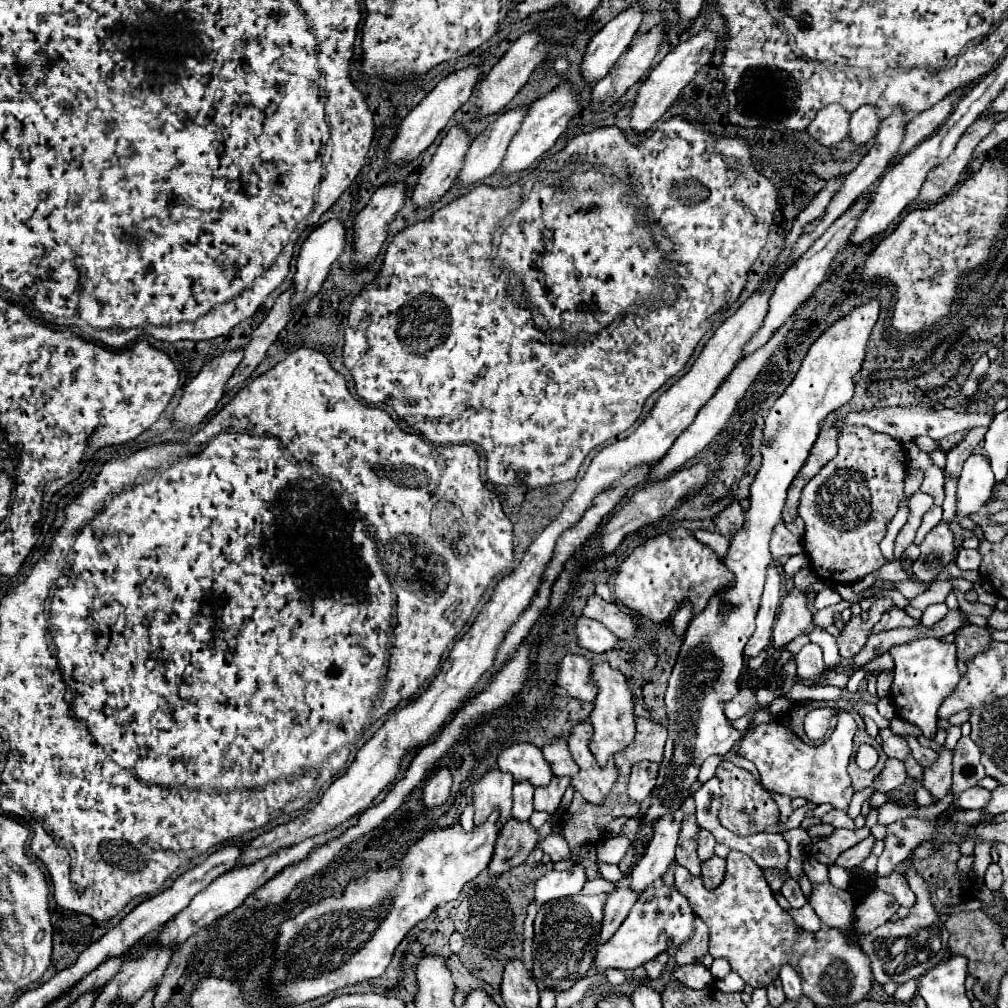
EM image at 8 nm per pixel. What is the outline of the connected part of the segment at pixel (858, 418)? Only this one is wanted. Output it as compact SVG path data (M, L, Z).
M903 406L903 408L877 408L877 410L869 410L869 412L851 412L847 414L843 420L835 422L833 426L845 426L845 424L859 424L859 426L869 426L871 430L877 432L885 432L891 438L895 438L901 444L909 444L913 442L917 436L929 436L933 440L941 440L949 434L955 434L959 430L971 430L975 426L989 426L991 418L985 414L959 414L957 410L931 410L931 408L923 408L923 406Z

